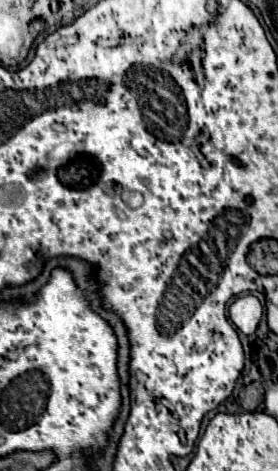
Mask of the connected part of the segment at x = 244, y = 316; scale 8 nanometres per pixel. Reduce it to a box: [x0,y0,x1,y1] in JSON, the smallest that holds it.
[230,295,262,335]

